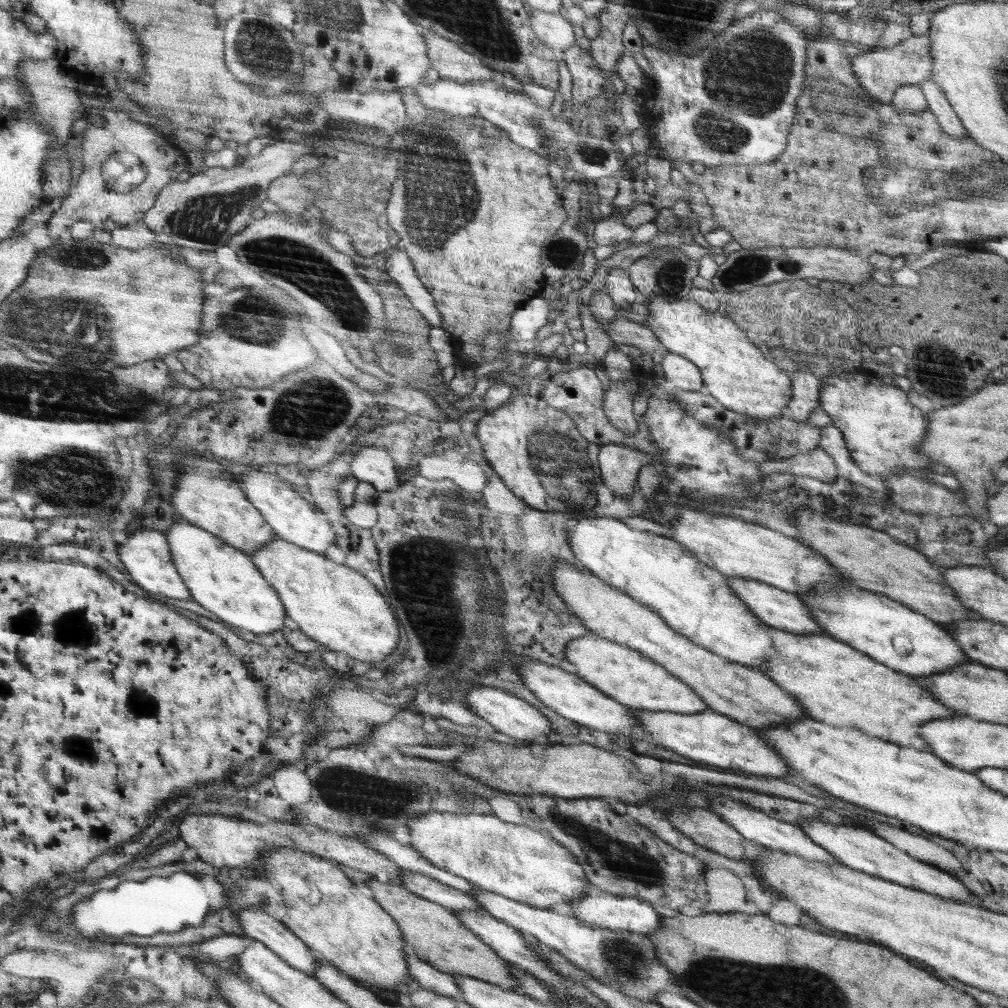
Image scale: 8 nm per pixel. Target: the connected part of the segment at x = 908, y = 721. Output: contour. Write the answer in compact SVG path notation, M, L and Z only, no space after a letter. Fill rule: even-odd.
M771 627L770 635L776 649L779 650L778 658L766 665L758 666L758 670L764 670L774 682L780 682L780 686L784 686L784 690L788 690L792 696L798 694L796 698L804 702L810 716L820 722L864 730L864 734L872 734L874 738L884 738L888 742L900 742L900 746L924 750L928 744L924 738L918 736L918 728L926 724L926 720L958 717L958 711L940 704L937 698L922 688L923 685L916 678L908 678L909 675L906 673L878 662L864 651L856 650L856 647L837 641L828 634L794 634Z

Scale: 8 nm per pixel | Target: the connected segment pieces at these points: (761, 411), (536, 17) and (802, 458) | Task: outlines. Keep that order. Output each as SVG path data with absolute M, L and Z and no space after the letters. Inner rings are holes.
M652 296L648 297L645 303L648 306L649 315L643 324L656 333L665 352L682 355L700 369L703 385L720 403L730 410L752 418L772 420L782 415L782 410L789 405L788 402L791 402L790 398L794 392L790 390L790 378L782 372L782 368L776 368L772 362L768 362L762 356L762 352L746 340L746 332L742 332L734 324L734 319L720 316L720 310L708 312L696 302L686 298L670 302L662 297Z
M533 11L531 26L534 28L541 42L544 42L552 49L564 52L578 45L572 24L559 13L551 14Z
M819 446L812 452L800 453L794 458L774 459L773 462L760 463L759 468L763 478L770 474L786 472L794 476L806 476L818 481L830 482L839 476L832 456Z

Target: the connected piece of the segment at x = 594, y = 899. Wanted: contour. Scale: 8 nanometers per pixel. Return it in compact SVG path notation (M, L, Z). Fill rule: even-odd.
M586 894L582 898L569 905L573 910L573 916L582 921L586 921L588 925L596 925L606 927L608 929L624 929L635 933L654 933L662 924L663 915L658 914L652 904L638 900L638 898L630 898L630 896L596 896L596 894Z

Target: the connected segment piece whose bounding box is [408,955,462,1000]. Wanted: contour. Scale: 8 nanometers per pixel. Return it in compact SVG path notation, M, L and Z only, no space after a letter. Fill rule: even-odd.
M414 955L408 958L408 967L411 972L411 979L418 982L422 989L435 991L436 994L459 1000L462 998L462 991L458 987L452 975L433 968L429 963L419 960Z

